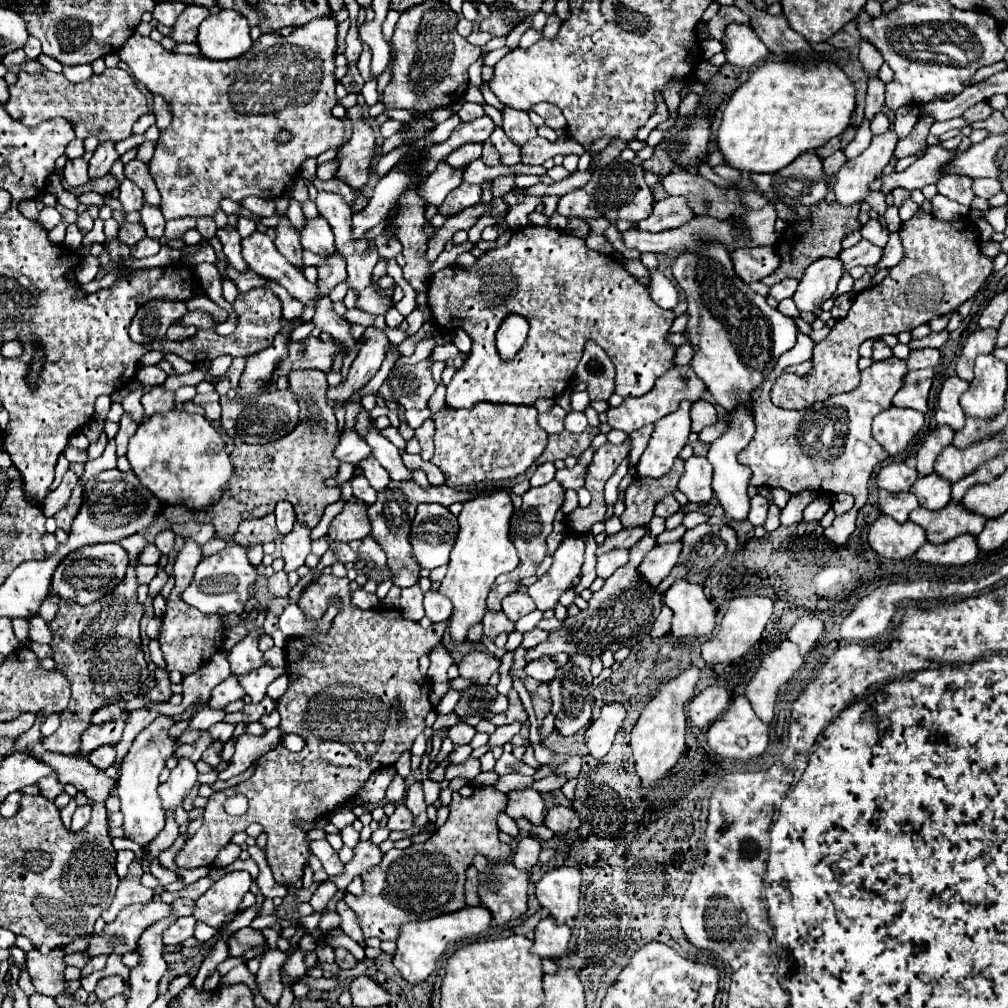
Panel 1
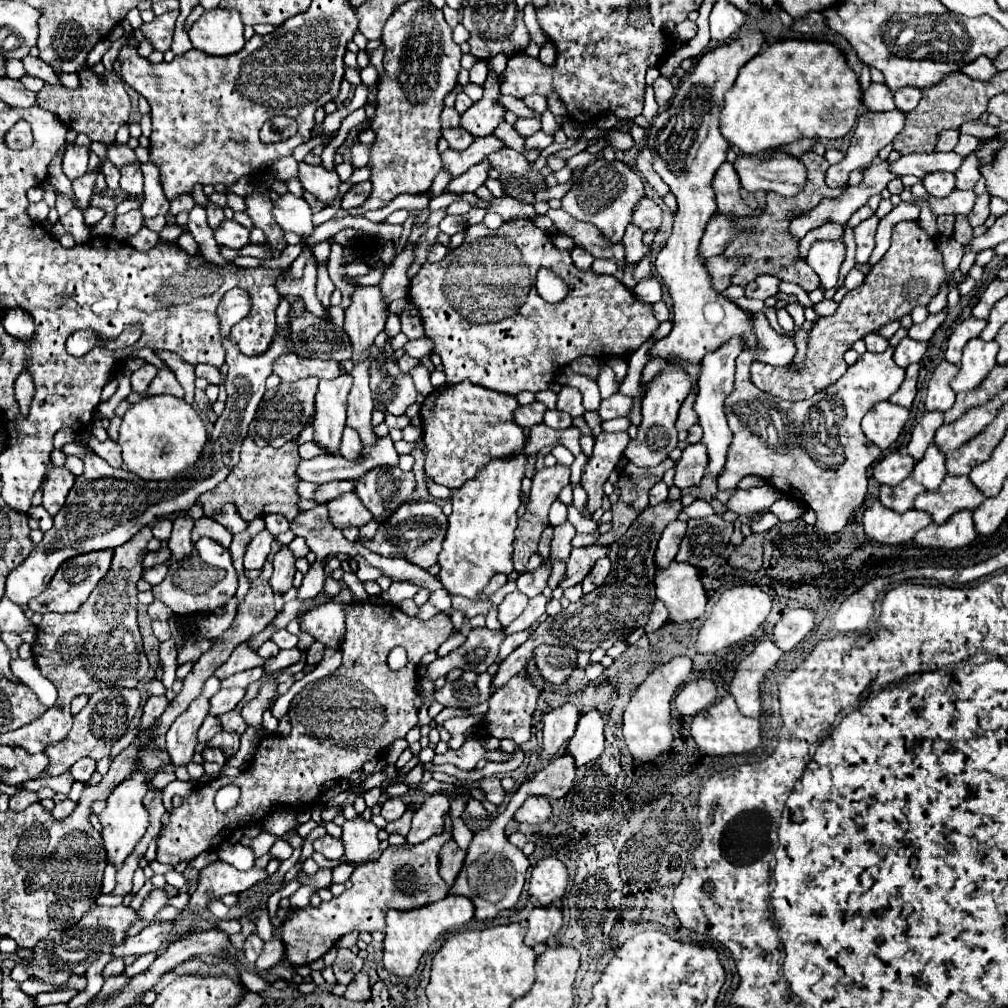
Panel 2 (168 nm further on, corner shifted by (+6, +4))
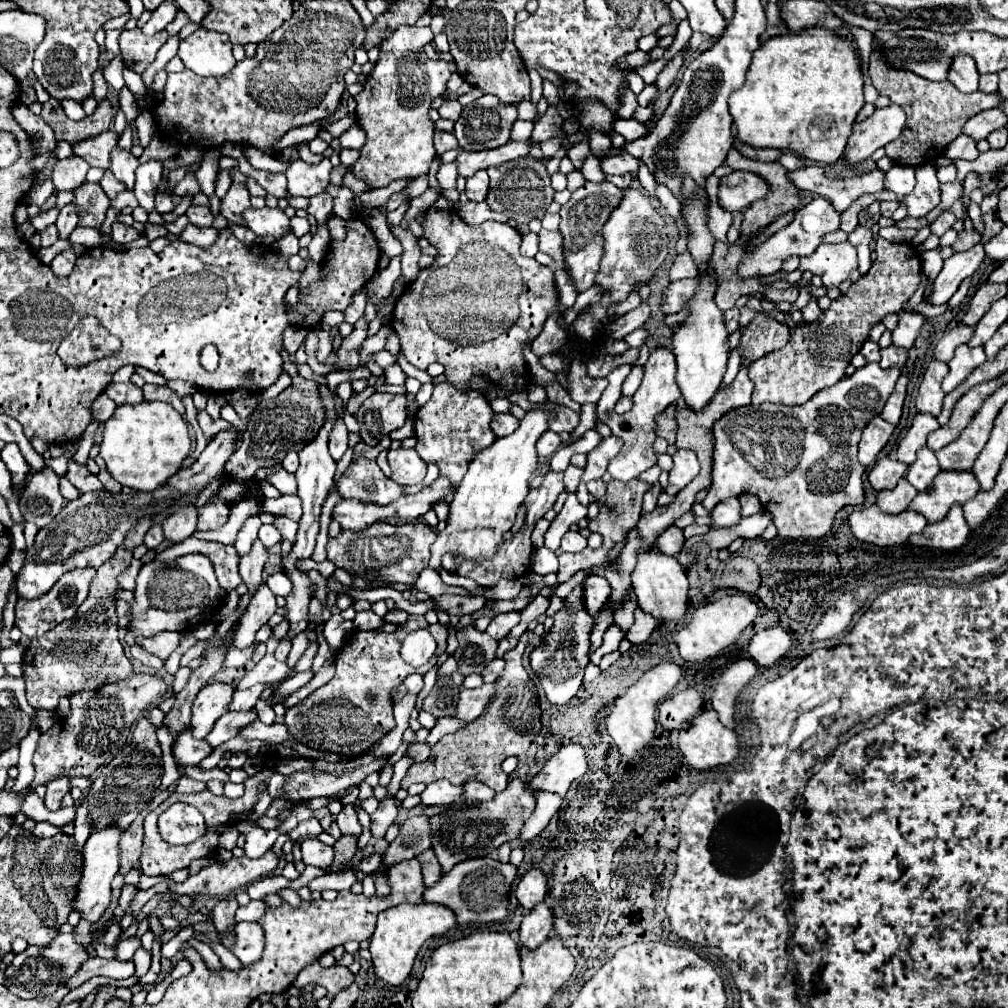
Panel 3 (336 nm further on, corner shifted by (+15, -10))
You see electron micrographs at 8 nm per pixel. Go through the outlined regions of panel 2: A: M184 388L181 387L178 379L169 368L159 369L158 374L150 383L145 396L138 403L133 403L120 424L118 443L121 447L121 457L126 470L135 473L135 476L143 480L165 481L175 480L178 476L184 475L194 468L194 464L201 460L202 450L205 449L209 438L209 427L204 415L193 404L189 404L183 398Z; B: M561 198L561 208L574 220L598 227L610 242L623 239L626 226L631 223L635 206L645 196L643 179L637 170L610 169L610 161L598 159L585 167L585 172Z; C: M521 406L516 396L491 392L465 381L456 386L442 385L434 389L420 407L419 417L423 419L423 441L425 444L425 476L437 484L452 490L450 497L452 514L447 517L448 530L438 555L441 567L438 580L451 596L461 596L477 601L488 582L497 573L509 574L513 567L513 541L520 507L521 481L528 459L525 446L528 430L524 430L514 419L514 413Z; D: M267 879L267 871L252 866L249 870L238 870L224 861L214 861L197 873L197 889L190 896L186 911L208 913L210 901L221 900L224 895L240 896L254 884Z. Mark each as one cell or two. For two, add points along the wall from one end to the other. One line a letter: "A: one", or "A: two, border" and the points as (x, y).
A: two, border (145, 396), (169, 393), (182, 398)
B: one
C: two, border (523, 451), (504, 459), (493, 459), (473, 478), (452, 491)
D: one

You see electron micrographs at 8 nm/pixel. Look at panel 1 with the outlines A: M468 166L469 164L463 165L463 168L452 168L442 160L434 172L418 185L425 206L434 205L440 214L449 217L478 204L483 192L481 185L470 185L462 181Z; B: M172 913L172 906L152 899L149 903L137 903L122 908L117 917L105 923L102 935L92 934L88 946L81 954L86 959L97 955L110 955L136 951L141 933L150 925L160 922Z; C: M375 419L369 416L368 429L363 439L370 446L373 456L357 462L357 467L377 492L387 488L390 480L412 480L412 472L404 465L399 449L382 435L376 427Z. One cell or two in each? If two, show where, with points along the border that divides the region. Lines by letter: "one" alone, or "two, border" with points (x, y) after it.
A: two, border (462, 183), (445, 197), (439, 208)
B: one
C: two, border (372, 456), (387, 472), (390, 479)

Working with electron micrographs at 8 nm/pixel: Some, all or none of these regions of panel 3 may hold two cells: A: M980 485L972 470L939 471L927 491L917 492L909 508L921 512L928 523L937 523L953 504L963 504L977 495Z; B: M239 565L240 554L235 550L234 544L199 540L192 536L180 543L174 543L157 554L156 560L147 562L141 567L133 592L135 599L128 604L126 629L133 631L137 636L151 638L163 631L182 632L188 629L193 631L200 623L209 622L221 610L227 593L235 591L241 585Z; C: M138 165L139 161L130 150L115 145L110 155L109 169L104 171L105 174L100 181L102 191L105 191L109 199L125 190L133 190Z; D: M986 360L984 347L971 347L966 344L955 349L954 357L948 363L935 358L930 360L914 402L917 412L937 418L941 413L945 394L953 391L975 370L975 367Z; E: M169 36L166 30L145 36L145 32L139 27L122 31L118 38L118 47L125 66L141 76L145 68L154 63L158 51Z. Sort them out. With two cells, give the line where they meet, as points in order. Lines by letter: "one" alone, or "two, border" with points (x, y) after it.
A: one
B: two, border (156, 560), (173, 560), (187, 553), (202, 553), (212, 563), (217, 582), (227, 592)
C: two, border (109, 168), (118, 178), (127, 189)
D: two, border (948, 363), (948, 370), (941, 381), (941, 387), (945, 393)
E: one

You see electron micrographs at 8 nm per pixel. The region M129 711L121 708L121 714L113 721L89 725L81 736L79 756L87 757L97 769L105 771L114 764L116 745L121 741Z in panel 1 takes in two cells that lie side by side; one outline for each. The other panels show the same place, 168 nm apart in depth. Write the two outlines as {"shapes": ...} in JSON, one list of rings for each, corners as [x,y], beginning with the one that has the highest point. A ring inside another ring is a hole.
{"shapes":[[[[121,708],[121,714],[113,721],[106,723],[89,725],[81,736],[79,756],[87,757],[94,750],[99,750],[103,746],[116,746],[121,741],[126,720],[129,719],[129,711]]],[[[103,746],[103,748],[94,750],[92,754],[87,755],[88,761],[90,761],[97,769],[101,769],[101,771],[105,771],[110,765],[113,765],[115,758],[115,746]]]]}

